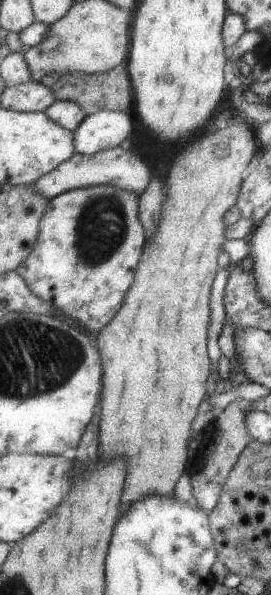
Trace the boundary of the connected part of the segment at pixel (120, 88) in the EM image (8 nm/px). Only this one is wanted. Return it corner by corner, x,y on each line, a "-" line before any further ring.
128,64
118,65
111,71
100,74
88,74
83,72
59,73
51,72
41,75
40,79
46,86
54,90
57,100
71,100
80,103
87,115
103,110
126,111
133,105
132,77
127,71

